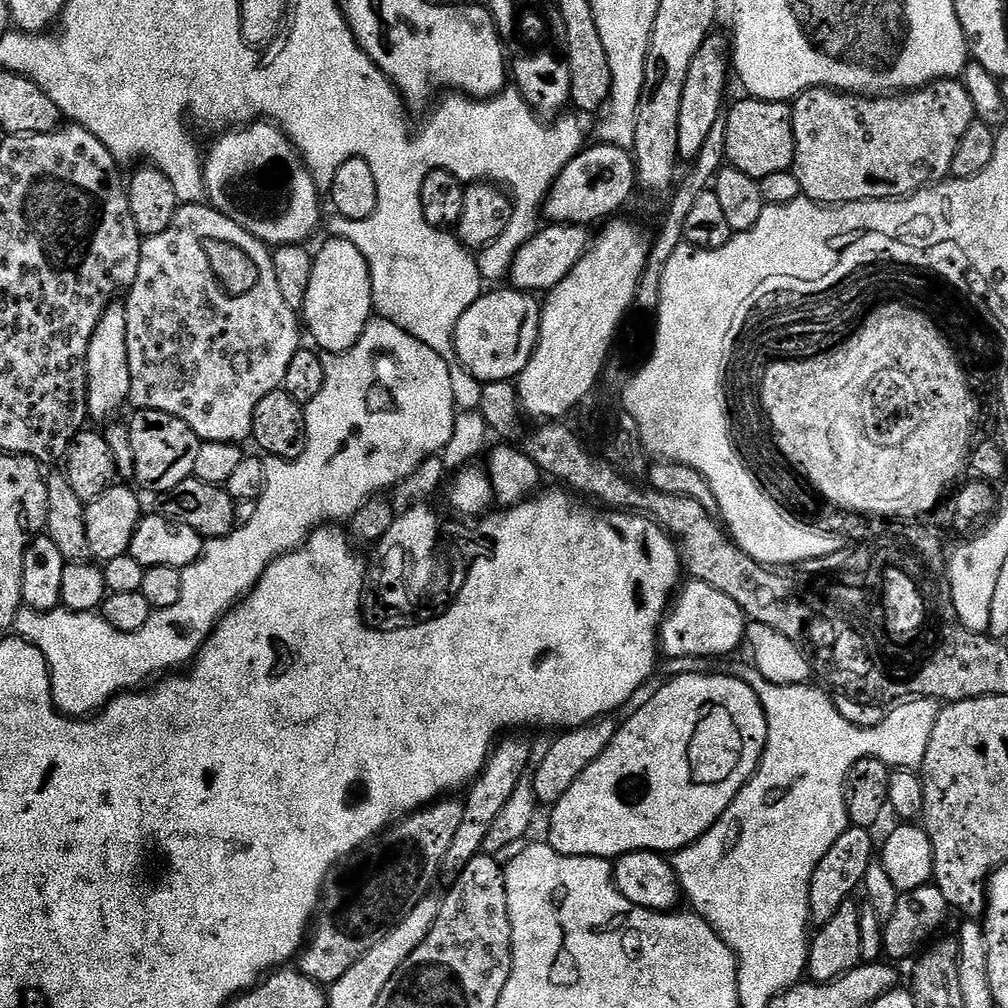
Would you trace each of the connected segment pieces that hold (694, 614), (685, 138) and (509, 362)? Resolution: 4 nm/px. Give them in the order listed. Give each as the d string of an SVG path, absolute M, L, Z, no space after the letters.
M692 578L679 589L670 611L665 615L664 623L660 625L658 644L663 655L665 652L680 660L687 656L728 656L743 640L745 643L749 632L750 621L737 602L714 586Z
M719 34L708 36L706 42L702 42L702 50L694 54L694 62L690 62L690 74L686 74L686 86L682 90L682 111L678 113L678 154L681 161L695 161L706 142L706 134L710 134L714 122L722 119L726 108L724 95L728 92L728 72L730 76L729 37L727 40Z
M496 286L493 292L485 291L472 306L460 318L456 326L455 345L456 357L461 366L469 371L474 378L484 384L490 382L502 382L503 380L515 381L526 370L526 362L536 349L536 343L540 337L540 309L541 301L533 293L519 292L511 286Z

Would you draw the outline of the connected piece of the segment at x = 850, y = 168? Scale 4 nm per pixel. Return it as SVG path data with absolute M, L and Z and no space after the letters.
M959 79L937 80L936 83L928 85L927 88L921 88L915 92L893 94L883 98L854 96L851 92L838 92L835 88L811 88L791 101L791 105L796 153L790 170L798 178L800 195L803 199L829 206L862 202L863 200L902 200L916 192L921 192L929 184L939 184L940 181L949 179L954 154L958 151L958 142L962 142L962 134L966 134L966 130L970 130L972 121L976 119L974 102L970 102L970 94L966 94L963 83Z

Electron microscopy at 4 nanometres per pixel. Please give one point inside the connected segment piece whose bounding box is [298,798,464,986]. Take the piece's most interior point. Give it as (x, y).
(377, 888)

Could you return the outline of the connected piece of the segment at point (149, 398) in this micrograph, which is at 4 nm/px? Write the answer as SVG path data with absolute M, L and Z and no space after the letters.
M207 203L181 204L176 211L174 222L162 234L147 237L140 246L138 274L131 288L127 289L126 297L126 354L130 354L130 394L131 407L139 410L162 410L162 414L174 414L174 418L182 418L194 434L203 442L226 442L240 444L247 441L252 434L254 410L258 410L258 402L266 398L266 394L277 391L286 378L286 370L290 366L290 358L302 347L302 324L298 319L297 309L286 306L282 294L278 291L278 278L274 278L274 262L269 245L264 244L254 234L250 234L238 222L226 218L216 208Z

